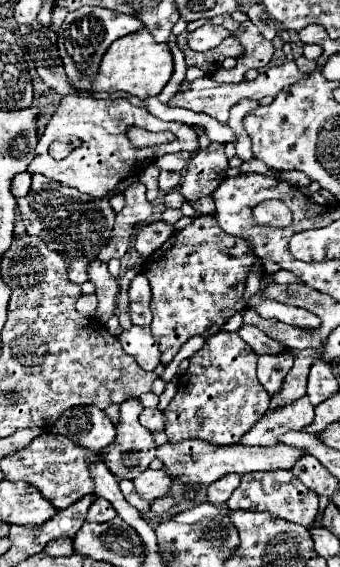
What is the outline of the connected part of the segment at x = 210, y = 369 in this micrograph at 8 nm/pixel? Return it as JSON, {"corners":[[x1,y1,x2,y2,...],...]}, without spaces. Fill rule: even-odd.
{"corners":[[221,330,209,336,201,350,189,358,187,372,177,382,177,394,163,410,169,442,199,438,217,446,237,444,239,438,267,412,271,398,257,380,257,354,237,332]]}

